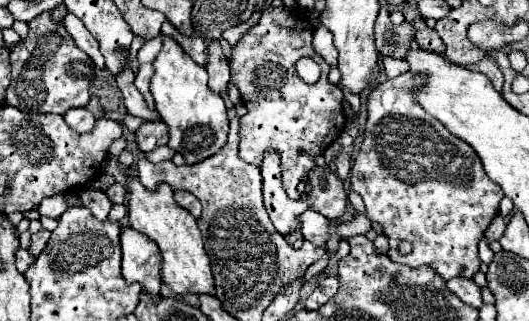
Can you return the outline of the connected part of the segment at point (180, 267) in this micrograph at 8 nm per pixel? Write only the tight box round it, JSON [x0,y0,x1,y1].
[103,158,215,294]

